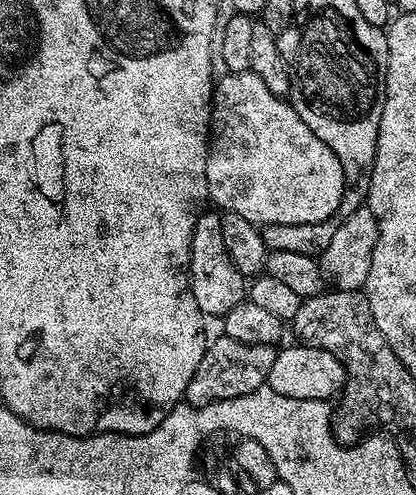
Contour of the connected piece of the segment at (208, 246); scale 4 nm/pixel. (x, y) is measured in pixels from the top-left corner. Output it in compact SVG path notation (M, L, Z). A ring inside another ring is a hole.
M206 211L197 218L191 235L191 255L189 256L189 286L199 303L199 311L206 318L223 319L231 307L235 307L247 297L247 279L231 263L227 247L223 243L223 223L221 213Z

